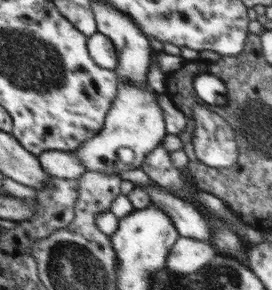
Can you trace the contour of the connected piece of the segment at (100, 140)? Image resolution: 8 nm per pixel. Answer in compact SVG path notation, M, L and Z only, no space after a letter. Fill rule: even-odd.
M120 82L118 88L118 97L106 117L102 131L75 151L78 159L84 163L86 172L119 175L122 171L142 168L147 156L163 143L167 135L166 115L154 90L148 87L138 87L135 83L123 82ZM118 149L131 149L134 153L133 162L126 165L120 161L117 156Z

